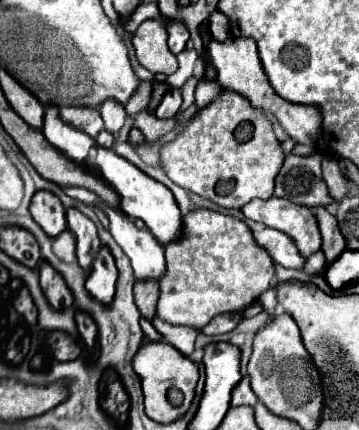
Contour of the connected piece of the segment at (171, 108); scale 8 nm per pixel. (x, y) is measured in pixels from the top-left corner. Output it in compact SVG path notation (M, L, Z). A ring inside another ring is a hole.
M168 89L162 103L158 105L156 109L156 117L158 119L168 119L168 117L174 117L178 111L180 111L180 105L182 105L182 95L178 89Z

